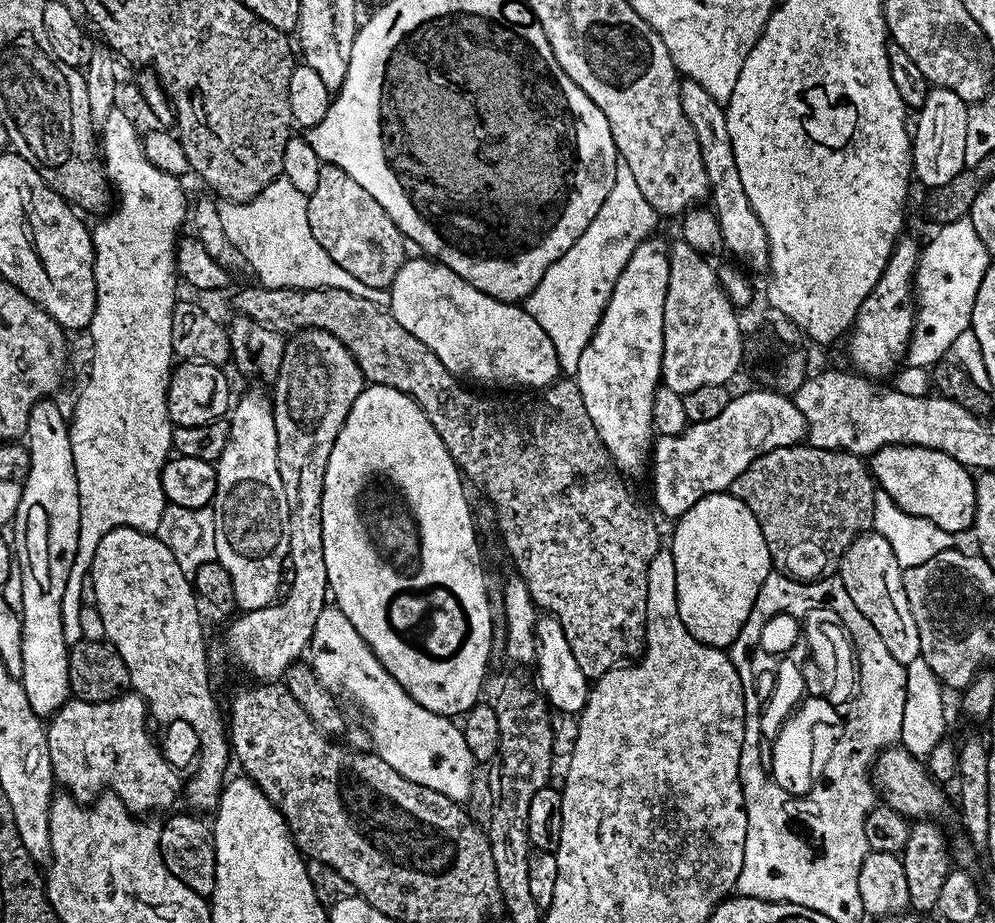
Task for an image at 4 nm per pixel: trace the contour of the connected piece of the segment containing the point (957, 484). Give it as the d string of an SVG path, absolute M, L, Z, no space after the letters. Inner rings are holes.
M892 444L872 453L870 471L875 483L899 508L906 510L911 516L921 516L934 522L934 526L938 526L941 533L957 534L956 532L964 532L967 528L969 531L975 525L976 482L973 473L964 465L955 463L950 454L917 444Z

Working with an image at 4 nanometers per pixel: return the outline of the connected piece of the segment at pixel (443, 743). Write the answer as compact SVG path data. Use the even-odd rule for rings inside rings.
M327 606L319 615L310 643L311 652L310 663L320 681L333 690L341 688L349 692L353 702L368 715L368 728L372 731L371 747L375 755L383 758L386 766L394 766L402 778L418 782L418 786L426 786L438 794L446 794L446 798L464 802L472 792L474 761L470 746L466 746L464 729L455 719L434 714L434 710L426 710L426 706L414 702L411 694L385 670L380 659L373 654L372 647L364 641L362 634L358 634L358 630L354 630L350 618L346 618L346 614L342 614L338 607Z

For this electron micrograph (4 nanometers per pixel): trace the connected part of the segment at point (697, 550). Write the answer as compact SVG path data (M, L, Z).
M727 490L700 497L688 512L675 521L674 526L676 533L672 536L670 551L676 571L678 614L694 638L711 648L731 649L740 637L742 626L758 598L760 588L774 568L758 520L743 501Z

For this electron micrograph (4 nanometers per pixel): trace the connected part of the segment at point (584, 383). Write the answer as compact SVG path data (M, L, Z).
M656 239L642 241L622 274L618 274L600 325L586 350L582 350L582 358L578 358L574 377L578 390L582 390L582 402L586 402L586 414L590 414L594 430L598 430L613 464L624 474L636 472L649 463L650 445L654 440L651 407L635 400L632 392L642 391L644 383L655 385L662 362L662 326L670 266L668 244Z

